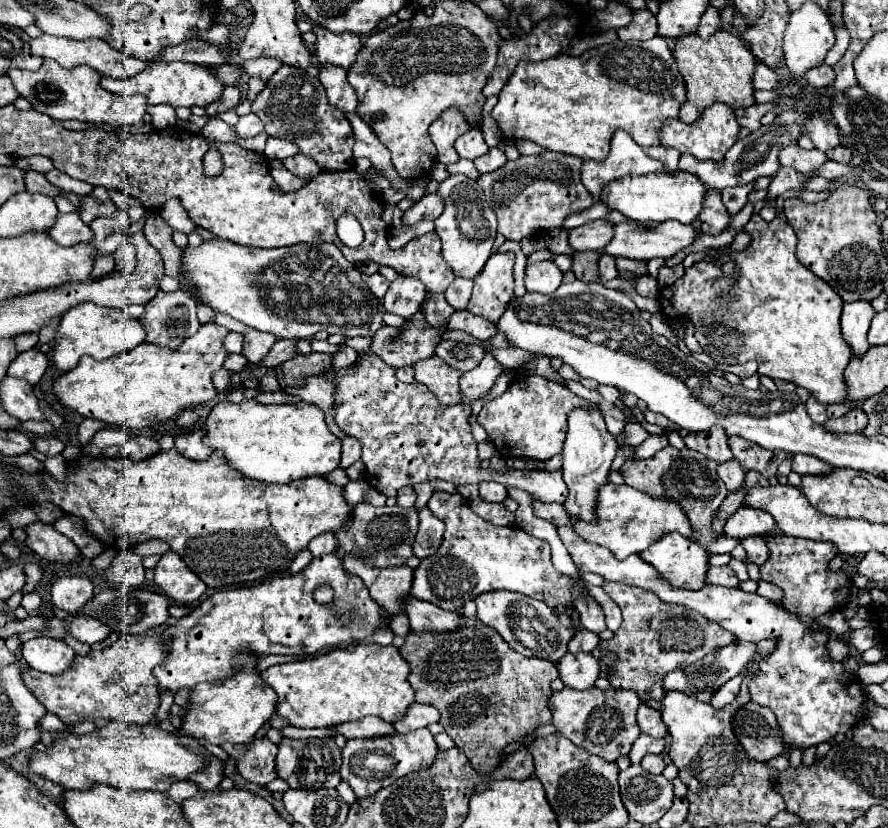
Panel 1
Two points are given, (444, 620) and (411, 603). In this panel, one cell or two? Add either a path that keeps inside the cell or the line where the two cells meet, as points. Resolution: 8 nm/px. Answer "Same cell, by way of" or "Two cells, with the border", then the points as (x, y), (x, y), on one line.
Same cell, by way of (428, 612)

